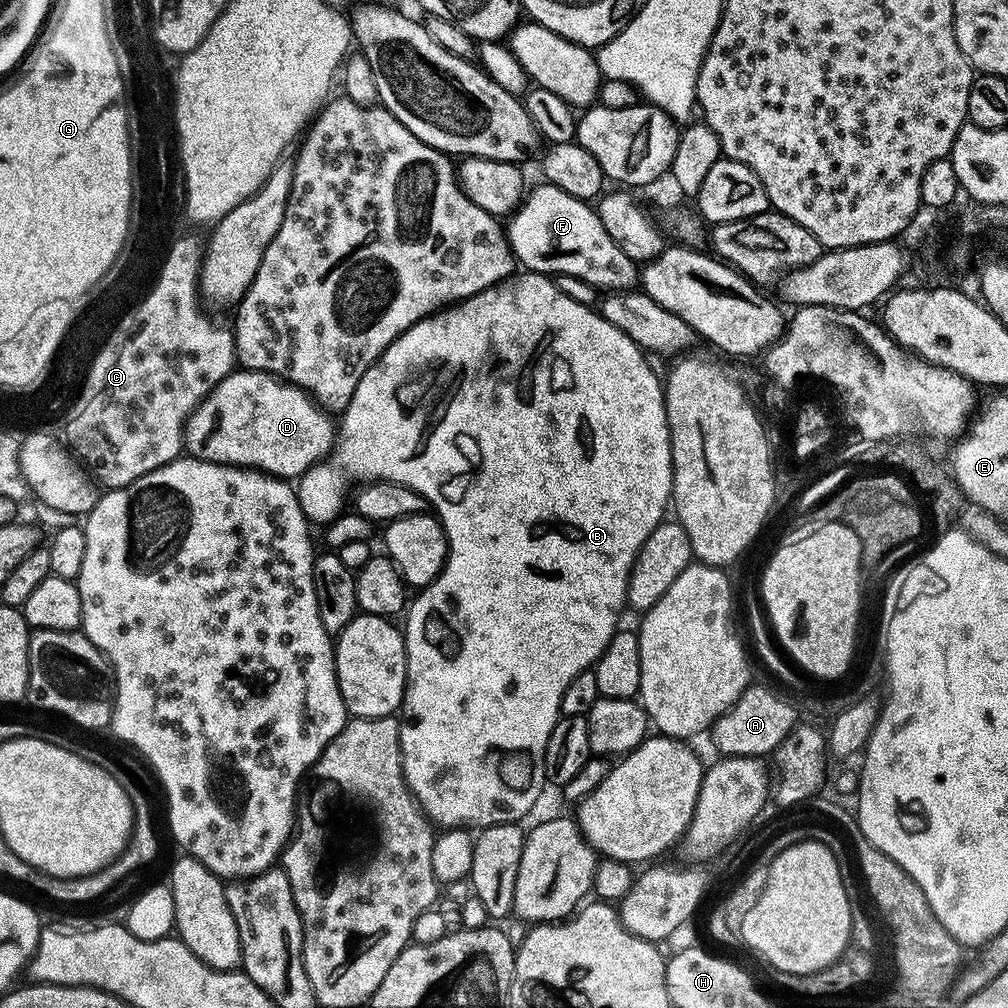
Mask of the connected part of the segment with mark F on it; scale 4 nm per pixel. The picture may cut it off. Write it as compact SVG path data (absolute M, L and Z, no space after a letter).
M540 182L531 192L532 189L506 220L508 245L521 269L539 272L549 278L573 275L596 290L632 290L637 287L637 261L622 254L618 242L606 234L602 218L589 201L579 200L547 182Z

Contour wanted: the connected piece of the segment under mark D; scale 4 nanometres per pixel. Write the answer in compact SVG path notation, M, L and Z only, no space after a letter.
M234 370L189 414L184 447L189 457L198 460L250 468L277 478L299 478L333 451L338 428L328 415L308 393L287 380L269 372Z

